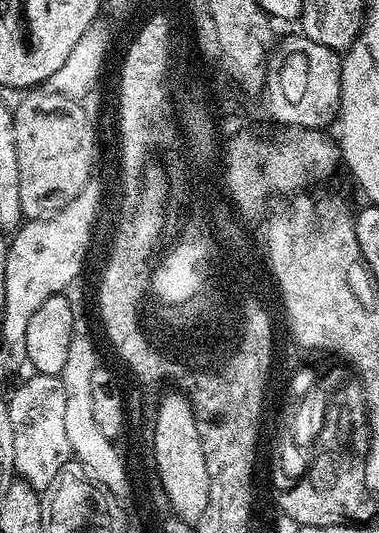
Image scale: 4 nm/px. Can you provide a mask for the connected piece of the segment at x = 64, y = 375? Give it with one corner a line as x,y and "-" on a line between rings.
74,333
71,348
67,348
67,361
63,363
63,372
59,375
63,384
63,392
67,392
65,431
67,444
72,457
88,470
89,474
101,486
105,486
118,500
130,493
129,474
126,470
126,459
116,450
114,439
103,436
103,432
95,425
91,397
91,379
99,364
97,350
87,335

